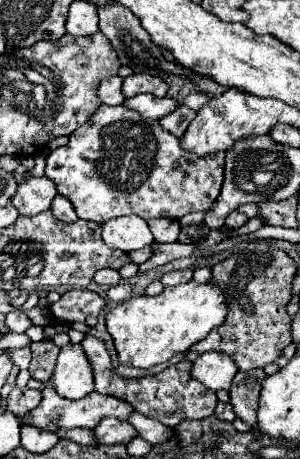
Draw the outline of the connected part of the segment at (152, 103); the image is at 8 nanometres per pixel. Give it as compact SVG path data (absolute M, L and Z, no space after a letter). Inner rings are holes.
M134 96L134 98L128 98L126 102L126 108L130 110L136 110L142 118L150 118L150 120L160 120L162 116L170 114L178 102L176 100L170 100L170 98L156 98L156 96Z

